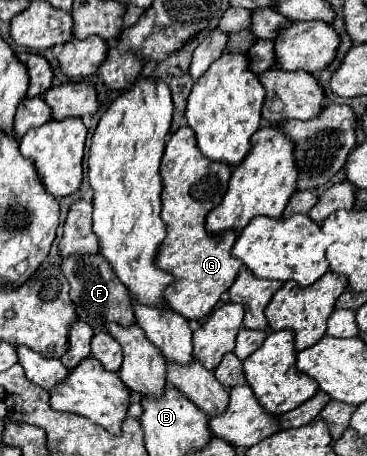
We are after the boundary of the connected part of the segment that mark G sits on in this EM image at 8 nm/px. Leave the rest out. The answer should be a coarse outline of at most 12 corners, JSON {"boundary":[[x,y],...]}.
{"boundary":[[181,127],[161,163],[167,305],[201,321],[233,285],[237,233],[205,231],[231,167]]}

